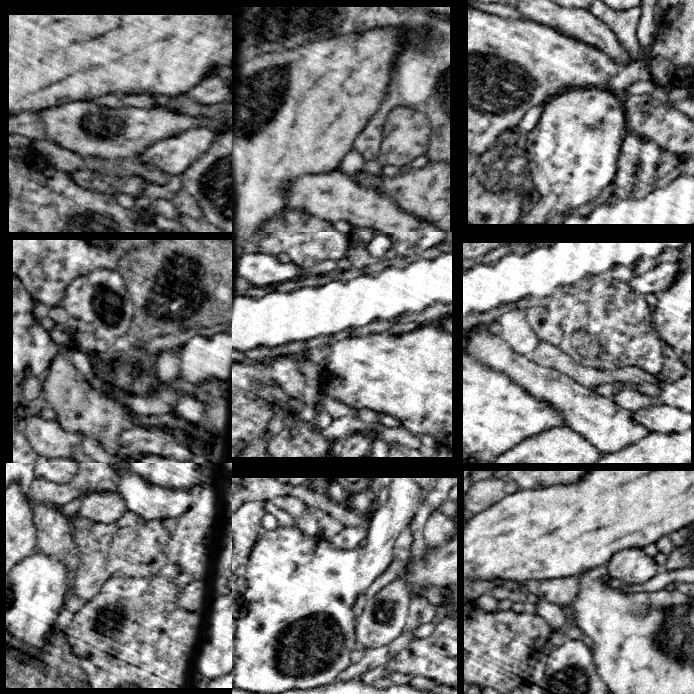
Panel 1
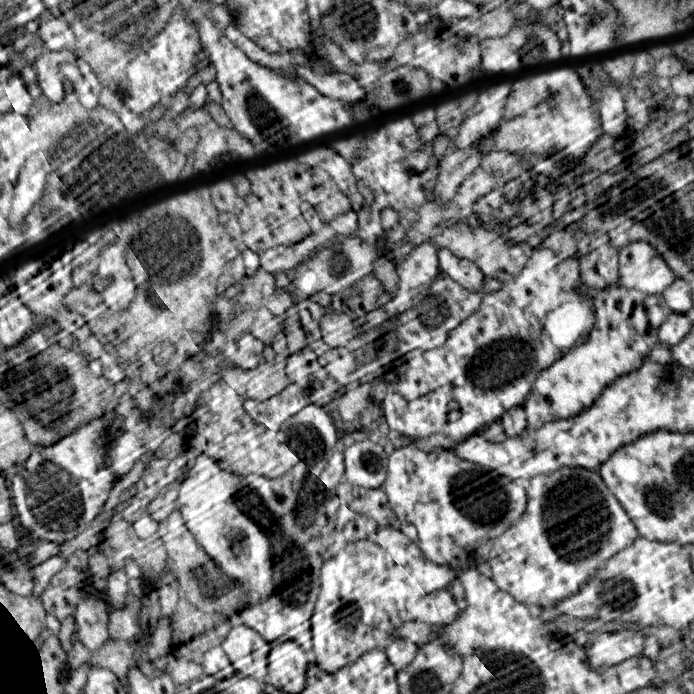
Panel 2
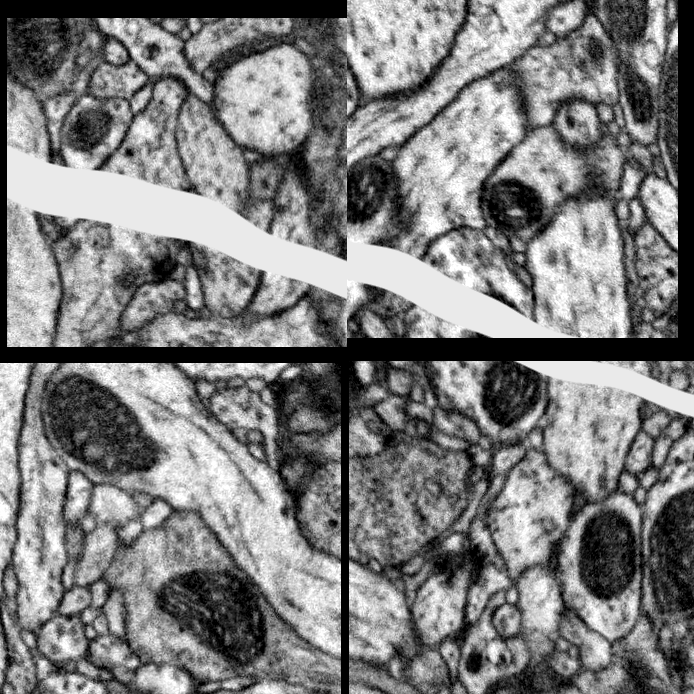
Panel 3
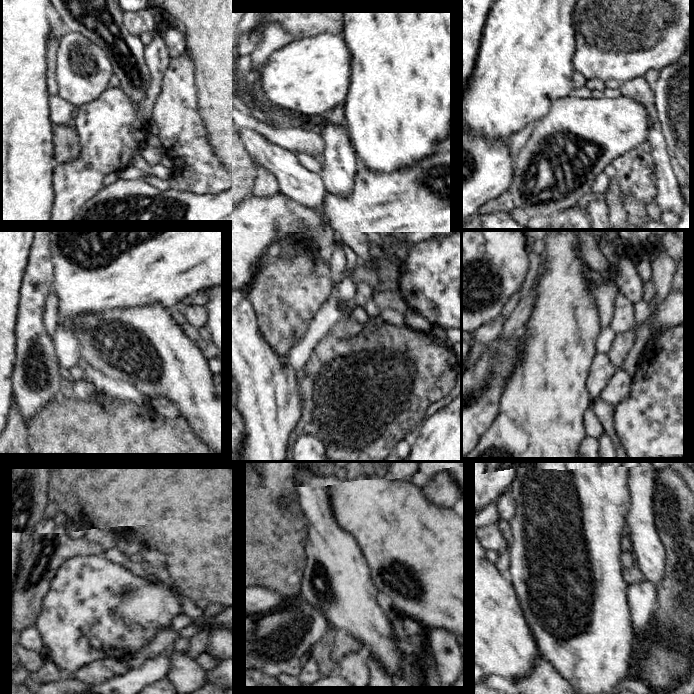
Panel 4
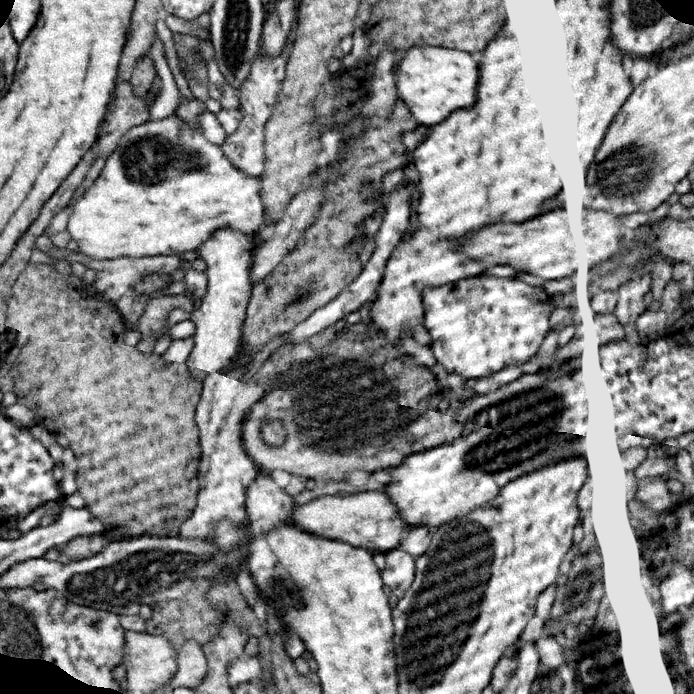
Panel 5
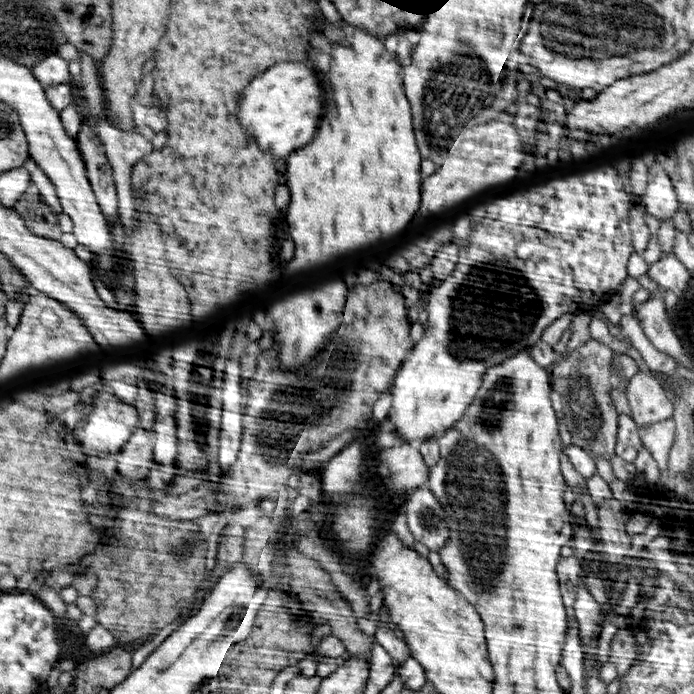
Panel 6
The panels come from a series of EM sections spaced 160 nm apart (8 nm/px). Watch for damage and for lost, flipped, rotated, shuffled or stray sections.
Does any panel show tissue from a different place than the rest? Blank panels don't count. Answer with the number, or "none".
2

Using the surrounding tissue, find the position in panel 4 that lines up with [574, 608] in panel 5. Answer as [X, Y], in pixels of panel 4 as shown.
[673, 491]

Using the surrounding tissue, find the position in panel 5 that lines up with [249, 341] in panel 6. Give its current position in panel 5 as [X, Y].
[322, 323]

